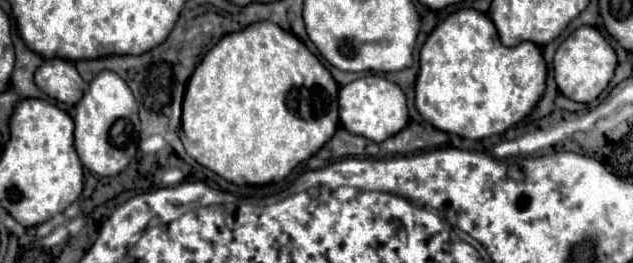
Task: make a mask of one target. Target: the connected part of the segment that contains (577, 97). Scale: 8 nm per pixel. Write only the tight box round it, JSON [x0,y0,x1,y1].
[554,27,616,103]

